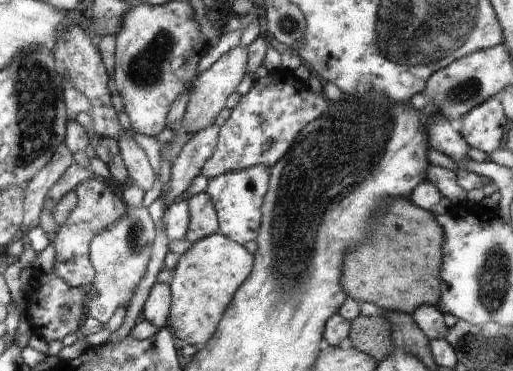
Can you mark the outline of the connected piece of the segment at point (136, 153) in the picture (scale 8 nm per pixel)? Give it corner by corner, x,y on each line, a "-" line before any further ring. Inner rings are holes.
125,130
124,136
118,137
120,156
131,182
146,193
153,187
157,175
151,168
147,154
138,142
135,142
133,134
130,130

